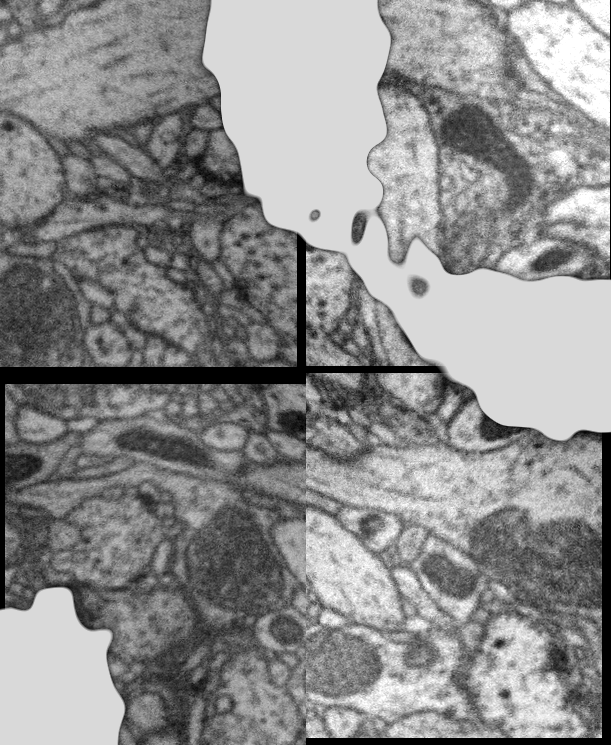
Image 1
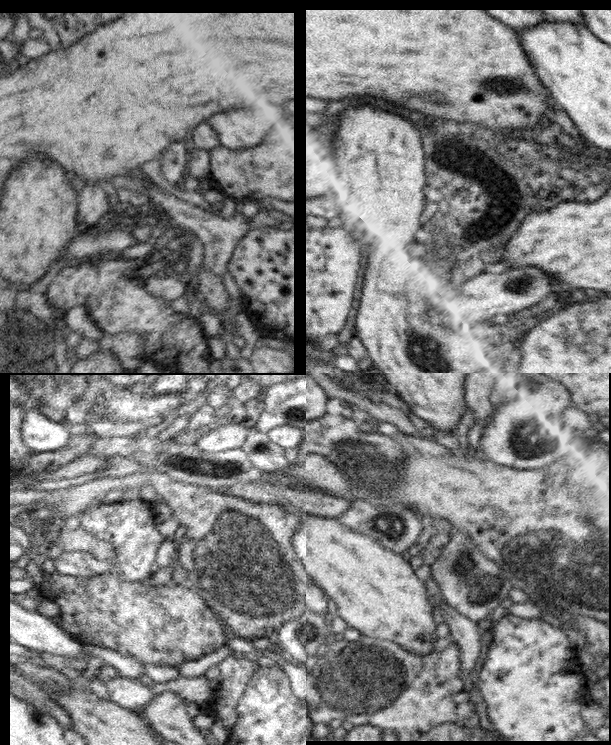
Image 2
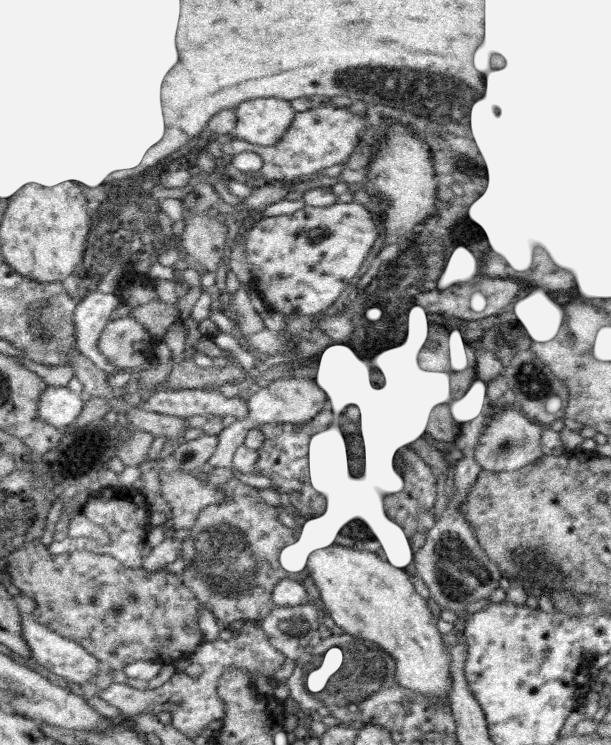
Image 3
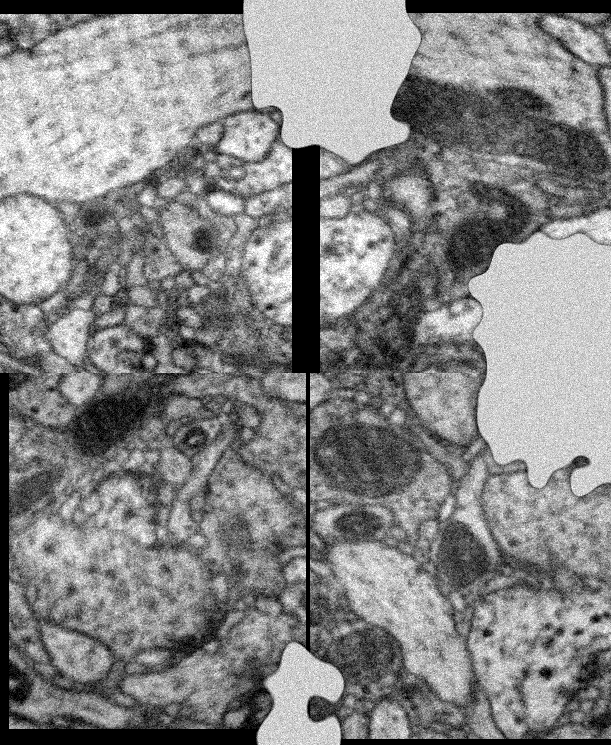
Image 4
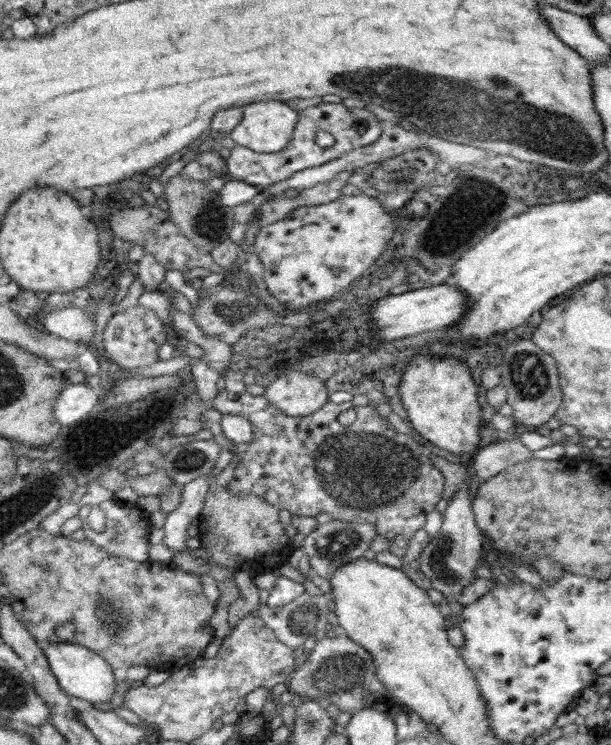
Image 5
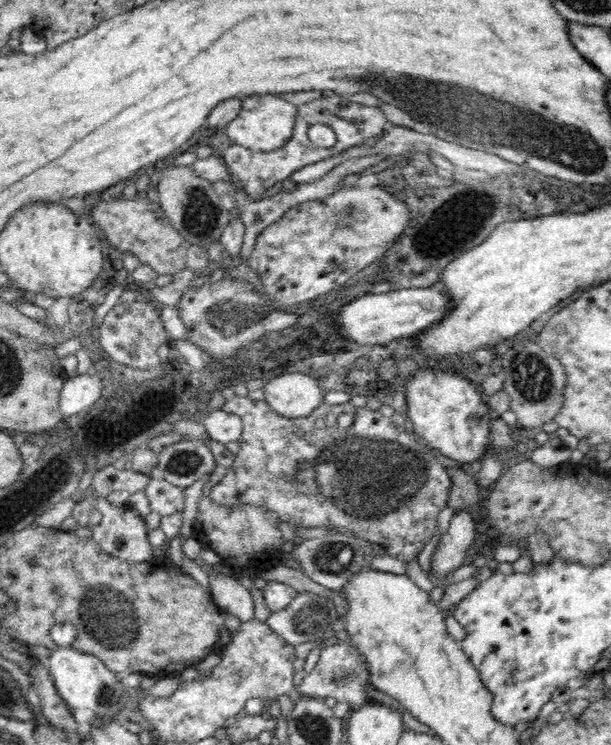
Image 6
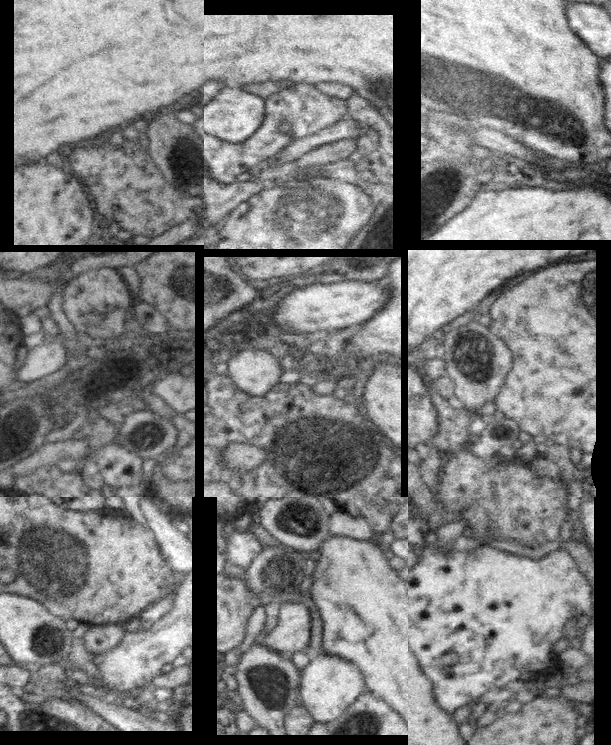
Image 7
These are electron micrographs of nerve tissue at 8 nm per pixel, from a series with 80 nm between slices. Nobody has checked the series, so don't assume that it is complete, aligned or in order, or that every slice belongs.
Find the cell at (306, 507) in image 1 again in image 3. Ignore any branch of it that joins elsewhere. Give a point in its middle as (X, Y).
(375, 600)

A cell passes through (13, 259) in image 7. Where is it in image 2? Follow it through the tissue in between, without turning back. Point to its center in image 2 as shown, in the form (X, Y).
(36, 222)

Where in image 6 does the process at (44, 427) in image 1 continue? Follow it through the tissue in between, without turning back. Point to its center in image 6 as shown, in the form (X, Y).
(82, 391)

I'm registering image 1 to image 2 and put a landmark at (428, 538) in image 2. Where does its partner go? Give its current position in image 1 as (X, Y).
(401, 535)

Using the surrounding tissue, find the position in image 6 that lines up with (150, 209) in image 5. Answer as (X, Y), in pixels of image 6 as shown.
(147, 212)

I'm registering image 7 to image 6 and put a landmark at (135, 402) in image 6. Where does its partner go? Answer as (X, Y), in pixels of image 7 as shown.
(94, 371)

